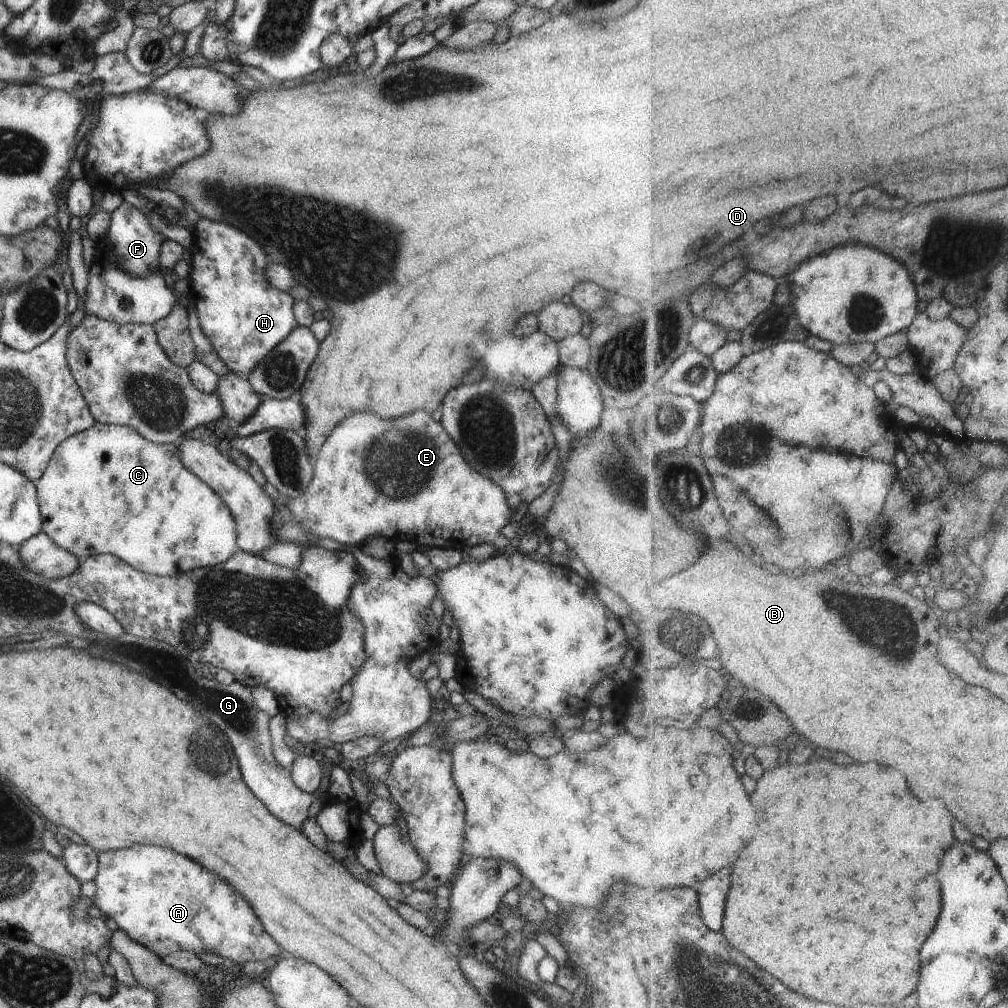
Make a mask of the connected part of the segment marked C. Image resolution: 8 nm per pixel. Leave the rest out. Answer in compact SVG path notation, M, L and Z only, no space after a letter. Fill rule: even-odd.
M93 423L88 429L72 434L62 440L52 452L45 470L35 480L38 509L41 515L41 528L58 547L74 554L79 561L85 557L109 553L116 556L135 570L159 576L171 576L173 572L185 572L199 567L221 566L236 550L236 526L225 503L194 474L191 474L178 459L176 444L159 444L145 440L137 431L125 425Z

